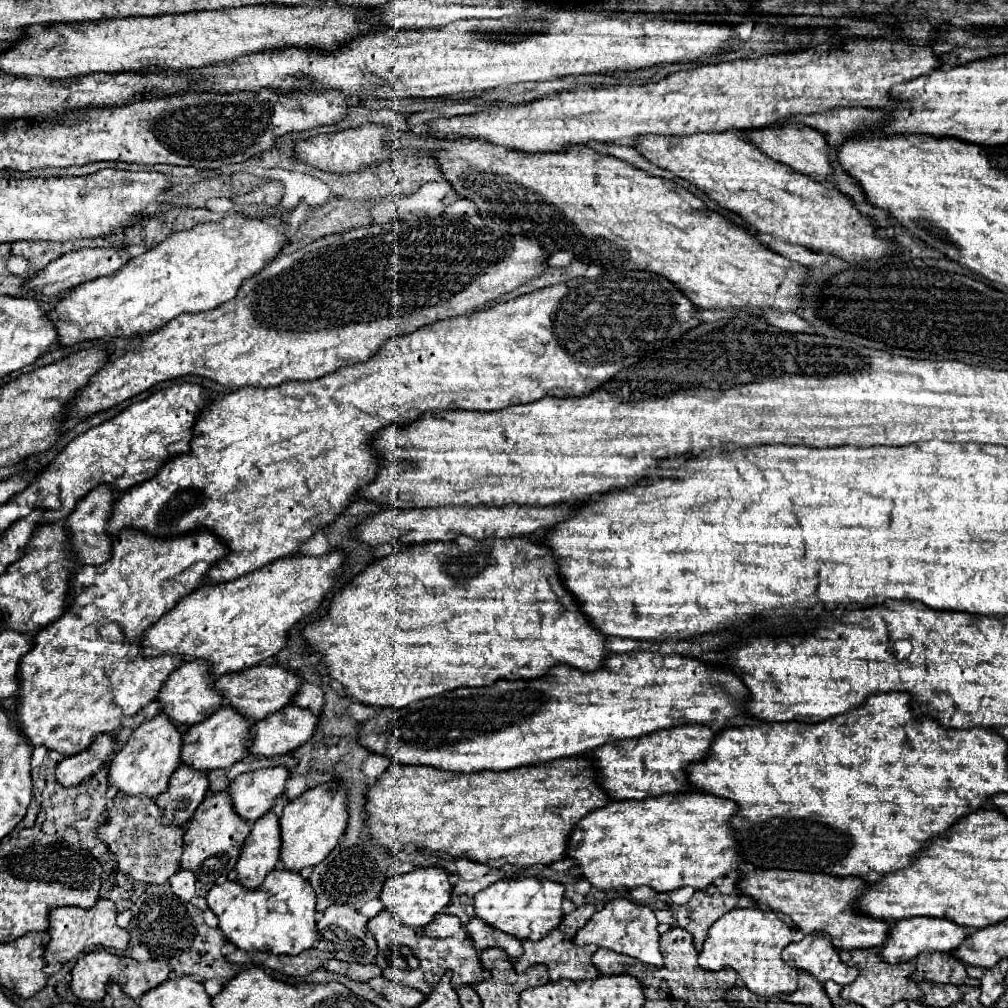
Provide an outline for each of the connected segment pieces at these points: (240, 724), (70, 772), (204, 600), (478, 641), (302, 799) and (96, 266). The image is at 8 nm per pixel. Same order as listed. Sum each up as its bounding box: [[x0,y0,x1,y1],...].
[[182,707,252,771],[56,735,114,787],[142,551,344,675],[302,535,606,707],[280,783,348,873],[24,247,130,297]]

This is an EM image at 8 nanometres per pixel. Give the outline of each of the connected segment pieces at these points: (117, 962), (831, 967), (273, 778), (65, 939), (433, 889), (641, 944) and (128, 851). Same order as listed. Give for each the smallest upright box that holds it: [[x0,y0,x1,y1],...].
[[70,949,170,1001],[782,935,858,985],[226,767,290,823],[44,899,130,963],[380,867,452,929],[576,899,662,965],[98,795,184,885]]

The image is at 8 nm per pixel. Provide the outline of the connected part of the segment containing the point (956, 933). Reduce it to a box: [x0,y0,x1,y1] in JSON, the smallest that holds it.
[878,917,968,963]

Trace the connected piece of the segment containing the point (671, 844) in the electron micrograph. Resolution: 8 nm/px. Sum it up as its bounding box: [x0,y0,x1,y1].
[566,791,742,893]

